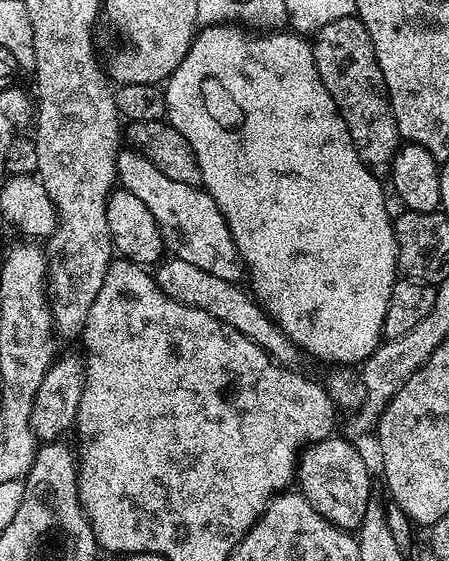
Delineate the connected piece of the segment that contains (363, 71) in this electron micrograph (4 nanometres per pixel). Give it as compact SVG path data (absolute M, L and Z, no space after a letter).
M357 16L332 20L332 24L324 24L324 28L313 35L312 49L320 80L344 120L360 160L374 174L389 175L400 149L400 135L368 28L364 28Z

